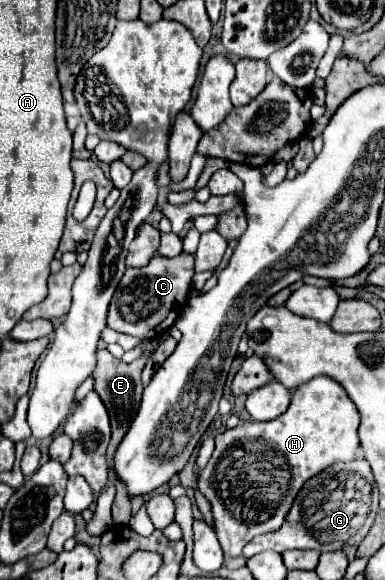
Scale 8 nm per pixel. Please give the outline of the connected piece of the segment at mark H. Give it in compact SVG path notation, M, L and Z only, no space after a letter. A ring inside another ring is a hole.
M327 376L313 378L311 382L301 384L293 396L291 404L285 414L271 422L241 422L239 426L219 432L215 436L215 452L207 466L199 474L199 492L209 500L211 514L213 514L213 530L221 542L221 548L225 554L237 558L243 552L243 546L251 542L257 534L267 534L277 530L291 508L291 502L307 482L307 478L313 478L319 474L319 470L325 470L327 466L335 462L353 460L359 448L359 412L343 386L335 384L335 380ZM247 440L263 440L261 450L265 454L249 454L247 452Z

